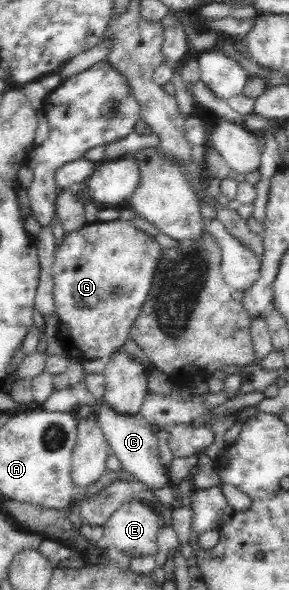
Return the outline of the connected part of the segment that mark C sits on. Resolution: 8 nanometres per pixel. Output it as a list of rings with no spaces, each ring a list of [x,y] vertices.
[[[100,401],[96,417],[102,426],[106,443],[109,445],[111,453],[115,454],[120,463],[118,473],[128,473],[135,481],[144,486],[149,491],[157,491],[163,487],[169,487],[169,474],[167,465],[161,464],[159,460],[158,439],[156,432],[146,419],[139,416],[119,416]]]

